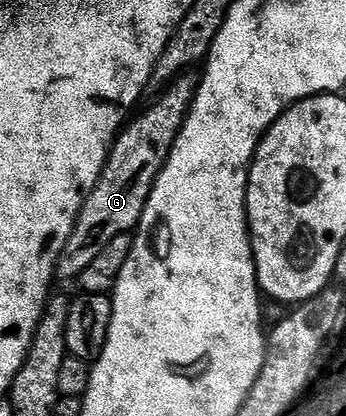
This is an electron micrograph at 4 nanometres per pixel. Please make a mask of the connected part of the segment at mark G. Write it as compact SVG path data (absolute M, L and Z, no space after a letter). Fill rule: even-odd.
M192 75L177 77L145 113L137 112L116 134L116 142L108 153L102 175L80 208L80 219L66 247L60 252L56 264L59 280L75 282L80 273L86 271L86 266L101 253L102 247L114 239L114 235L132 233L139 226L154 183L164 170L164 160L168 158L172 144L180 138L180 128L192 107L198 81L195 76L188 76Z

